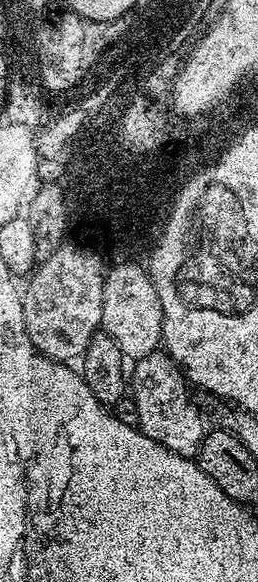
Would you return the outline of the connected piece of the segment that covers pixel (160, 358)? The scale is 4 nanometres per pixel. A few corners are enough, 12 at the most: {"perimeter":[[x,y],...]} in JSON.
{"perimeter":[[164,351],[131,369],[137,428],[196,458],[207,425]]}

